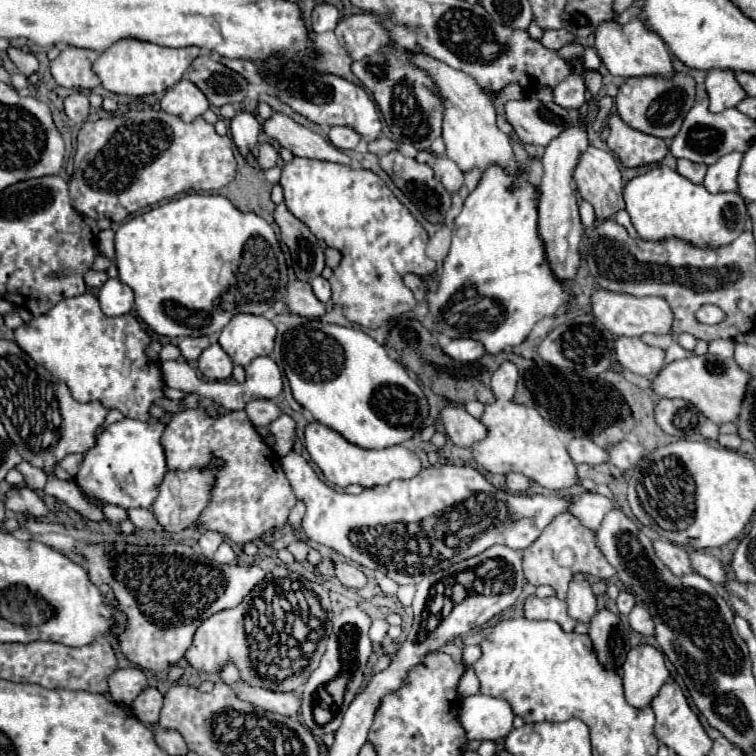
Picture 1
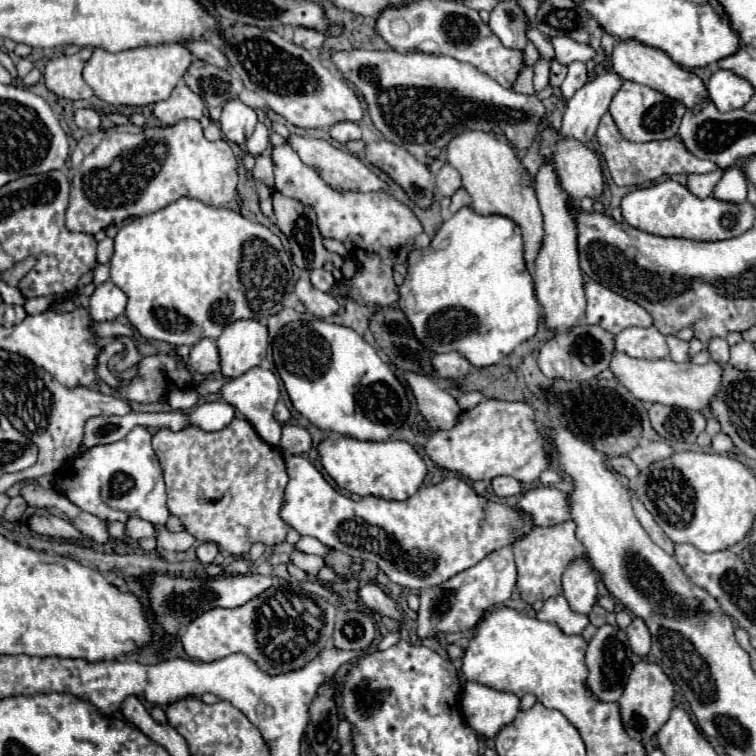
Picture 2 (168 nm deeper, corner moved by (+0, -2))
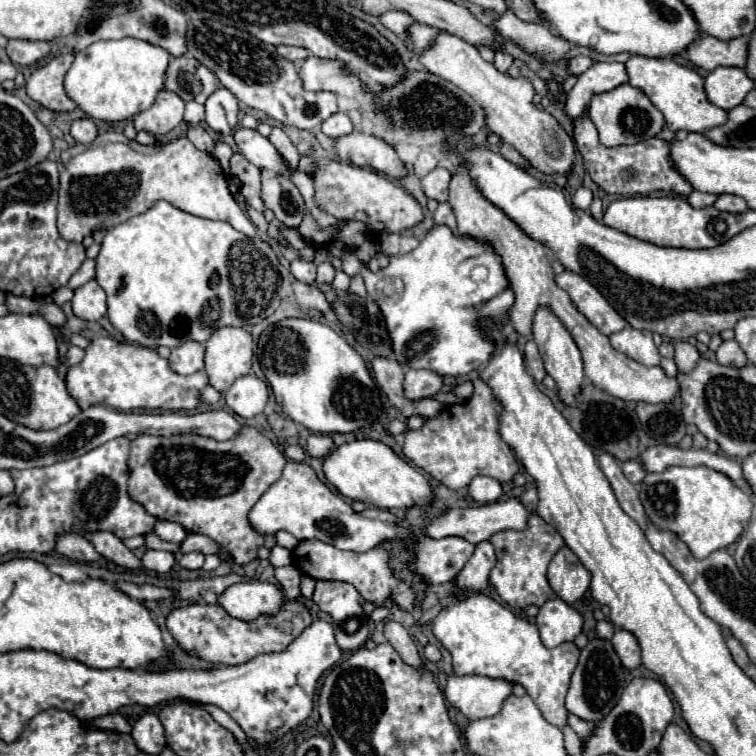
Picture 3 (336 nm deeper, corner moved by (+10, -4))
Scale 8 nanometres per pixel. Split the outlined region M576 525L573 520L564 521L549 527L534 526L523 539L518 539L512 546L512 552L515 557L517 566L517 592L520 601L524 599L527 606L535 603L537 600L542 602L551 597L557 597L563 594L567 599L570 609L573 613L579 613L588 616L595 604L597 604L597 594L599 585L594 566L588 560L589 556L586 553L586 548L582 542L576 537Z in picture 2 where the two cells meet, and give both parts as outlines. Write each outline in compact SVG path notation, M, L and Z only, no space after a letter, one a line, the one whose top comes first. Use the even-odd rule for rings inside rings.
M573 520L564 521L549 527L534 526L523 539L518 539L512 546L517 566L517 592L520 601L524 599L527 606L537 600L542 602L563 594L562 575L575 559L589 558L586 548L576 537L576 525Z
M575 559L567 565L562 575L563 596L567 599L573 613L588 616L595 604L599 587L596 571L590 561Z

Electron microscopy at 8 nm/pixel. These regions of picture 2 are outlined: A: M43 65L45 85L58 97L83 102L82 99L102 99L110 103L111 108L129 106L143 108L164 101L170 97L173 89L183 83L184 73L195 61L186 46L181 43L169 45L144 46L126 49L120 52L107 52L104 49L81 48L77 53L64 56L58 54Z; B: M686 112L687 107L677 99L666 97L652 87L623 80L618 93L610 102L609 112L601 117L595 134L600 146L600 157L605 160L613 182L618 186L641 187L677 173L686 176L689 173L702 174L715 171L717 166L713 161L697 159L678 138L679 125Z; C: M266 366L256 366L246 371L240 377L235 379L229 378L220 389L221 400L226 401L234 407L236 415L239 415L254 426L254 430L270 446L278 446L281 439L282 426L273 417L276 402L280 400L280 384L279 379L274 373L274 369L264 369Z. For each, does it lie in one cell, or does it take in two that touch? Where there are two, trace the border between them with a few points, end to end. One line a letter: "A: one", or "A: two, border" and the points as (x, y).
A: two, border (93, 49), (83, 67), (82, 78), (93, 91), (94, 98)
B: two, border (609, 111), (618, 131), (628, 140), (641, 142), (677, 137)
C: one

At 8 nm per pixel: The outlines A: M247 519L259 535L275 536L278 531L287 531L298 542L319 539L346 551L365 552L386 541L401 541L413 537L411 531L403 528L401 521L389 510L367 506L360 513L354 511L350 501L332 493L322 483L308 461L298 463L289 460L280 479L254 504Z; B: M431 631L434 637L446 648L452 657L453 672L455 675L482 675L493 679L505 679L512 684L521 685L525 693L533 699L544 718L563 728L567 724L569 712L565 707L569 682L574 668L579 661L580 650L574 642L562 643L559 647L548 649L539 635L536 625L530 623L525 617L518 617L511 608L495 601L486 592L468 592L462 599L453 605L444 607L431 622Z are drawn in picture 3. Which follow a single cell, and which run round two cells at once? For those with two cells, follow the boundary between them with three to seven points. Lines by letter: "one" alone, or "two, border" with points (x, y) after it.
A: one
B: one

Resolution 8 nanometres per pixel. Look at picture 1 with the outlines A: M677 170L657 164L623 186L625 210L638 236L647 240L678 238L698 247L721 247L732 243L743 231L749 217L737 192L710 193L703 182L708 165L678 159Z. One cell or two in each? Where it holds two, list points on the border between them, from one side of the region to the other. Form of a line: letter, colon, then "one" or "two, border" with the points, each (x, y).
A: two, border (677, 169), (692, 182), (702, 184)

